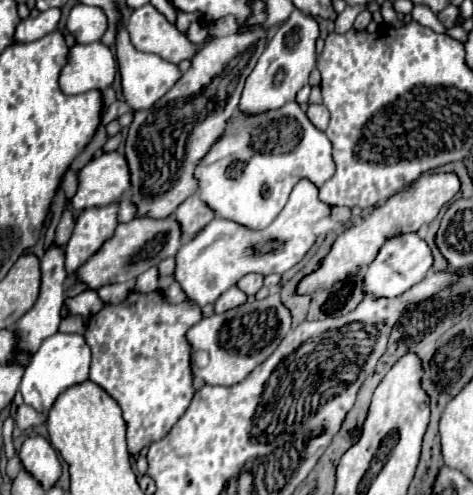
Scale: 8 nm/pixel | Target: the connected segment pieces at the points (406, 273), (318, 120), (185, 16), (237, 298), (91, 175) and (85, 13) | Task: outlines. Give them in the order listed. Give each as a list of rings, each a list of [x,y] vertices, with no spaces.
[[[403,234],[403,236],[393,236],[385,242],[385,246],[379,250],[377,258],[371,262],[369,270],[365,272],[363,284],[365,292],[371,292],[373,296],[385,296],[385,298],[395,298],[401,296],[401,292],[409,290],[417,282],[421,282],[427,272],[433,266],[433,254],[427,242],[419,234]]]
[[[309,104],[307,116],[313,122],[313,126],[319,130],[325,130],[329,124],[329,110],[323,104]]]
[[[180,10],[177,11],[177,28],[178,30],[185,34],[189,28],[189,23],[200,18],[198,12],[194,13],[185,13]]]
[[[237,286],[229,288],[229,292],[225,292],[223,296],[219,296],[219,300],[215,302],[215,312],[221,314],[221,312],[227,312],[231,308],[237,308],[241,304],[247,302],[247,294],[241,292]]]
[[[119,152],[101,154],[79,172],[79,188],[71,204],[77,210],[109,206],[121,200],[131,186],[129,164]]]
[[[79,2],[69,12],[67,30],[75,36],[79,44],[97,42],[107,30],[107,16],[101,8]]]

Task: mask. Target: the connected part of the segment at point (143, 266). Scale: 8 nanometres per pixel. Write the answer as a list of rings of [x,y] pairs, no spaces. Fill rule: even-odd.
[[[141,216],[135,218],[127,224],[119,224],[113,240],[81,268],[81,282],[87,284],[89,288],[99,288],[105,284],[115,284],[115,282],[125,282],[129,278],[137,278],[141,272],[149,270],[151,266],[157,266],[163,258],[175,256],[177,250],[183,246],[183,232],[179,222],[173,216],[167,218],[149,218]]]

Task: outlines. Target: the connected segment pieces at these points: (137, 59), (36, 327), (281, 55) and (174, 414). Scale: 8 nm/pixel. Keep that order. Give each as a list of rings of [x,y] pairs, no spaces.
[[[123,20],[117,22],[115,46],[117,46],[117,62],[119,62],[119,72],[121,72],[123,96],[125,96],[125,102],[133,110],[151,108],[181,78],[181,70],[175,64],[169,64],[169,62],[161,60],[159,56],[153,56],[153,54],[145,54],[145,52],[135,50],[135,46],[129,42],[129,34],[127,34],[127,30],[123,26]]]
[[[51,244],[51,248],[45,252],[43,260],[41,260],[41,288],[39,288],[39,298],[37,302],[33,304],[33,308],[17,320],[15,324],[15,336],[17,336],[17,352],[27,352],[33,356],[33,352],[37,352],[39,344],[43,338],[47,336],[53,336],[59,328],[59,322],[61,322],[61,304],[63,304],[63,282],[67,278],[67,272],[65,272],[65,256],[63,256],[63,248]]]
[[[295,10],[287,18],[287,22],[279,26],[275,36],[269,40],[265,52],[259,56],[257,66],[253,68],[253,72],[249,74],[245,82],[239,110],[257,114],[257,112],[265,112],[271,108],[281,108],[283,104],[295,100],[295,94],[307,84],[309,72],[315,68],[317,38],[319,38],[317,20],[313,16],[303,14],[301,10]]]
[[[159,290],[149,294],[131,292],[125,298],[125,302],[105,304],[101,312],[89,318],[87,330],[83,334],[93,354],[89,380],[95,382],[99,388],[103,388],[119,404],[123,420],[127,424],[127,448],[131,454],[137,454],[151,442],[165,438],[189,408],[191,398],[195,394],[195,386],[193,386],[191,344],[187,342],[187,330],[201,318],[203,318],[201,308],[197,308],[197,304],[189,300],[171,304],[163,298]]]

